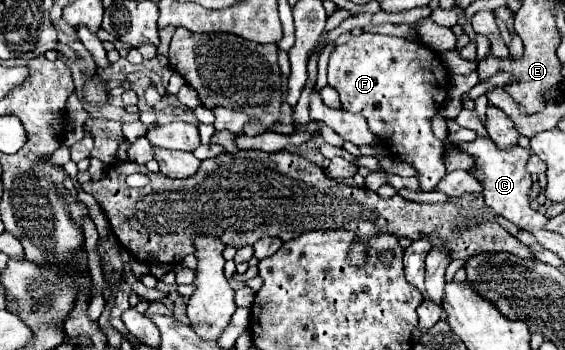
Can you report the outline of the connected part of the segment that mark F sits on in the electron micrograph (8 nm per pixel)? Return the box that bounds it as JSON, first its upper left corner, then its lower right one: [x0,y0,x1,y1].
[329,32,447,192]

